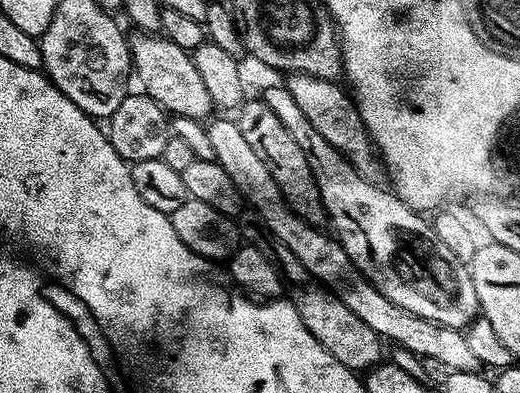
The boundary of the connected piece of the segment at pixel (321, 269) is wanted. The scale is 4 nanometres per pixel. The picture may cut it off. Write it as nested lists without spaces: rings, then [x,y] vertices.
[[[209,120],[206,125],[210,144],[214,147],[215,161],[220,164],[222,171],[226,171],[226,175],[230,175],[240,196],[262,218],[264,226],[278,235],[278,239],[282,239],[282,243],[286,243],[286,247],[290,247],[294,255],[298,255],[298,263],[302,263],[302,267],[306,267],[310,275],[318,278],[335,297],[342,299],[342,303],[346,303],[346,307],[350,307],[350,311],[354,311],[354,315],[358,315],[358,319],[362,319],[362,323],[366,323],[366,327],[370,327],[370,331],[377,333],[385,342],[393,341],[393,346],[408,349],[421,359],[439,359],[453,373],[474,373],[481,368],[461,330],[442,327],[430,319],[418,319],[418,315],[410,315],[410,311],[403,310],[396,303],[390,303],[390,299],[386,299],[386,295],[382,295],[382,291],[378,291],[374,283],[370,283],[370,279],[366,279],[366,275],[362,275],[362,271],[354,267],[335,236],[327,232],[324,234],[323,228],[306,223],[285,203],[284,196],[278,191],[278,183],[274,183],[274,175],[270,175],[266,163],[258,159],[258,154],[242,136],[235,120],[216,120]]]

